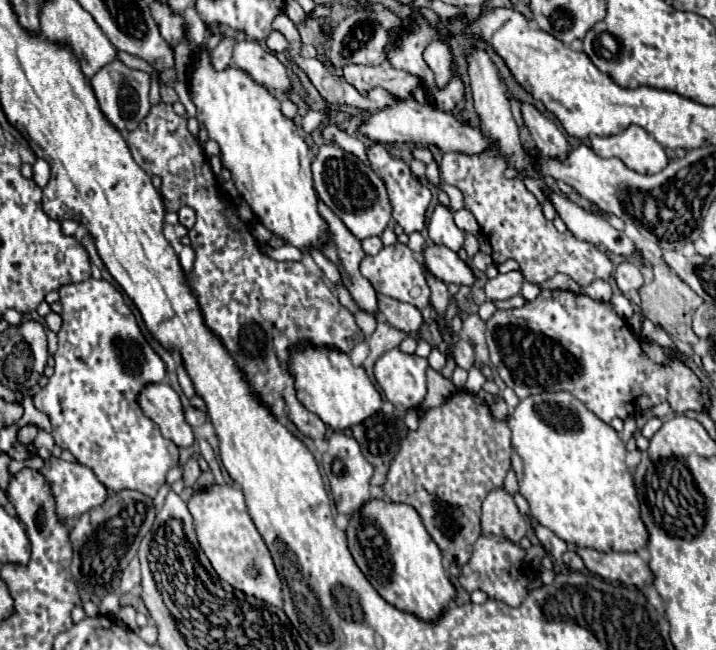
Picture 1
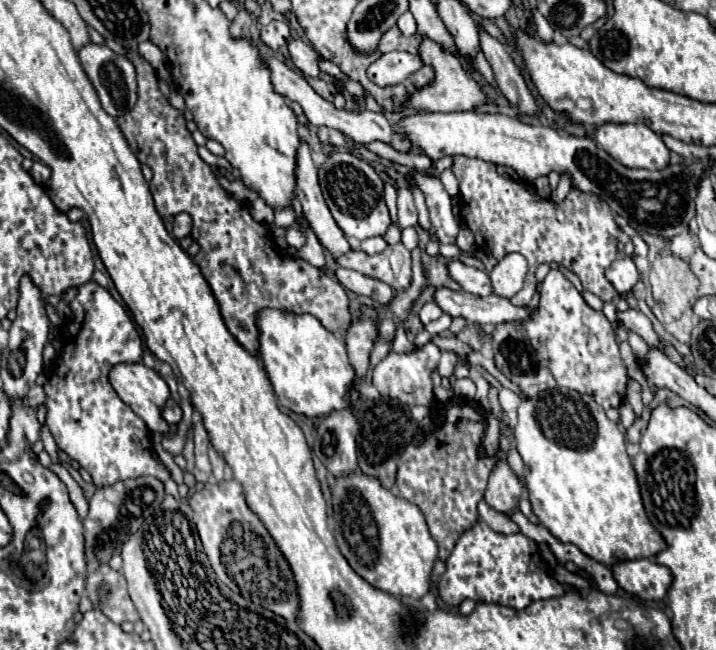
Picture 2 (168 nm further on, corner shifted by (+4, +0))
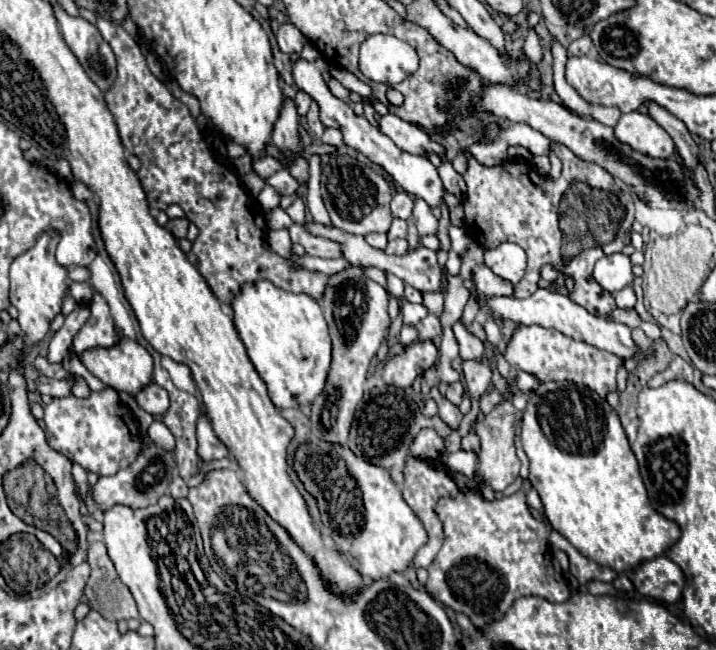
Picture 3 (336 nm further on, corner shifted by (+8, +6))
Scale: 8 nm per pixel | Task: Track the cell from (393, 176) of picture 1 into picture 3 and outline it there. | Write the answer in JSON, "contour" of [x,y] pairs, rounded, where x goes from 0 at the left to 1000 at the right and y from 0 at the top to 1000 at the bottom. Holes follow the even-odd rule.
{"contour":[[[556,292],[553,298],[550,298],[550,305],[547,305],[547,329],[553,332],[553,335],[561,335],[561,338],[570,338],[573,332],[575,332],[575,320],[578,320],[578,305],[570,298],[570,295],[564,295],[564,292]]]}

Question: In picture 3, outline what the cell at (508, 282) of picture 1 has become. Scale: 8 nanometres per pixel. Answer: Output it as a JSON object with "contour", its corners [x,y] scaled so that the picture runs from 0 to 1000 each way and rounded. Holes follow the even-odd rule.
{"contour":[[[704,372],[687,385],[676,385],[676,406],[698,428],[723,437],[735,415],[735,388],[723,375]]]}

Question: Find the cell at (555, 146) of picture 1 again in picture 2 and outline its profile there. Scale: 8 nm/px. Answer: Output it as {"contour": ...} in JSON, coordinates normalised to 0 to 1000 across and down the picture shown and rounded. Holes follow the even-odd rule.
{"contour":[[[670,49],[670,71],[673,71],[679,92],[684,95],[687,108],[690,108],[696,135],[709,151],[709,157],[718,166],[723,166],[723,172],[732,178],[735,175],[751,178],[754,166],[751,166],[743,142],[737,138],[737,132],[726,114],[726,105],[715,95],[715,89],[704,77],[704,71],[693,58],[682,55],[679,49]]]}

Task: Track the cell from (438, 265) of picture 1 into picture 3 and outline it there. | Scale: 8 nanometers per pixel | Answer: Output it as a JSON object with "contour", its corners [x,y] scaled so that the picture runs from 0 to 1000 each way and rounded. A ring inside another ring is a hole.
{"contour":[[[673,409],[670,415],[662,418],[662,434],[665,434],[665,443],[682,458],[687,458],[687,455],[715,455],[715,449],[718,449],[715,434],[693,425],[679,409]]]}

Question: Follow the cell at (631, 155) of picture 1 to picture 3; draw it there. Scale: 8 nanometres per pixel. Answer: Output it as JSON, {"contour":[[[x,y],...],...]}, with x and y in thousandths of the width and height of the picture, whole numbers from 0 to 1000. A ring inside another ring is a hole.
{"contour":[[[897,172],[869,175],[858,203],[866,218],[911,243],[936,243],[944,234],[936,206]]]}

